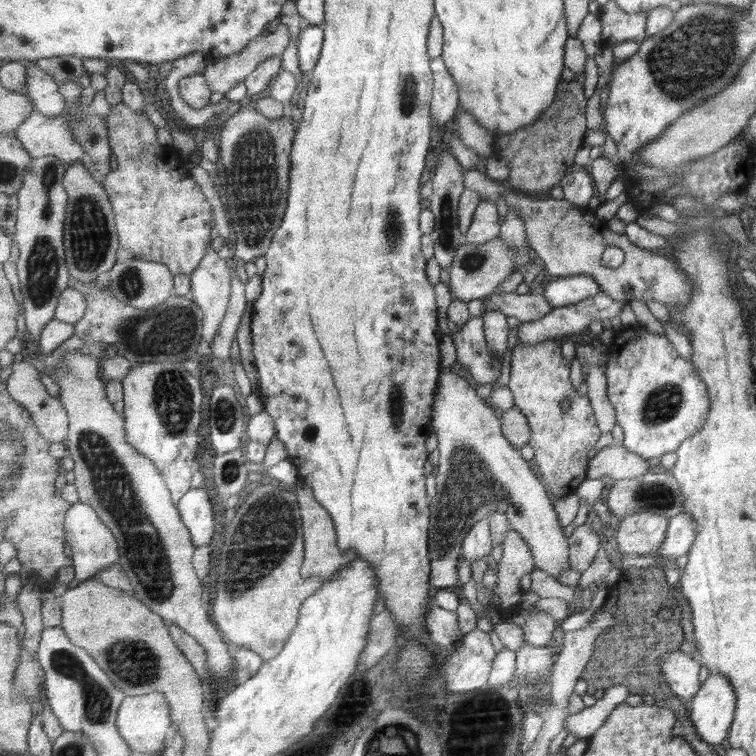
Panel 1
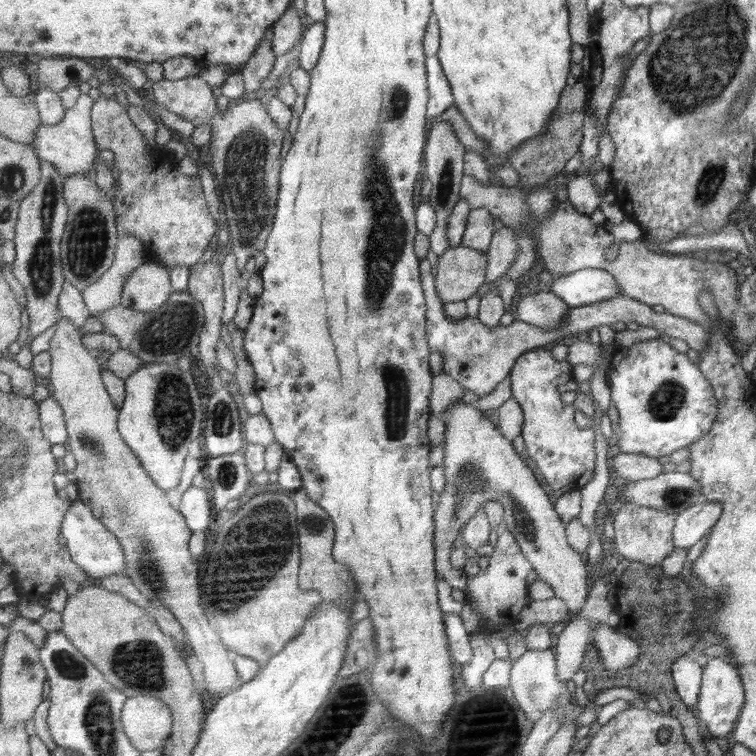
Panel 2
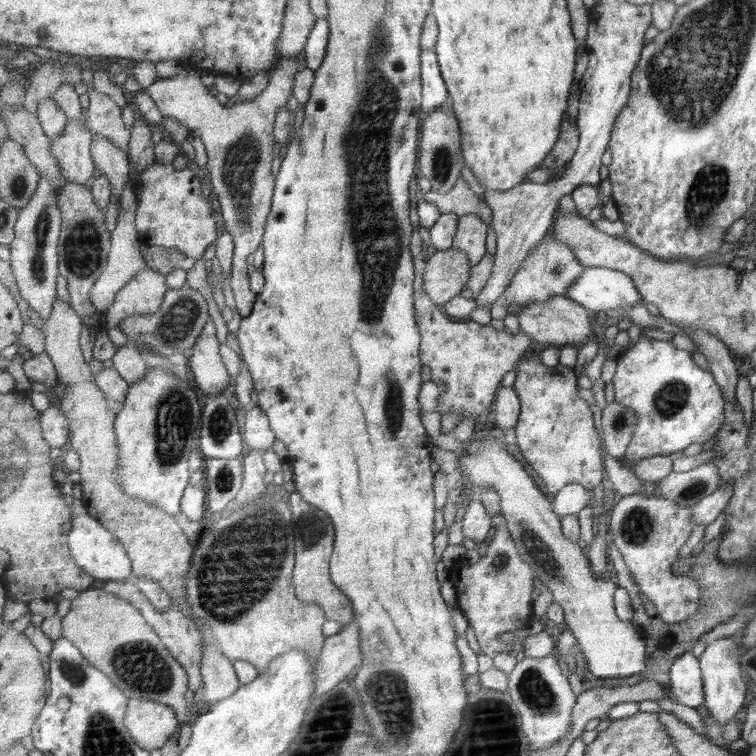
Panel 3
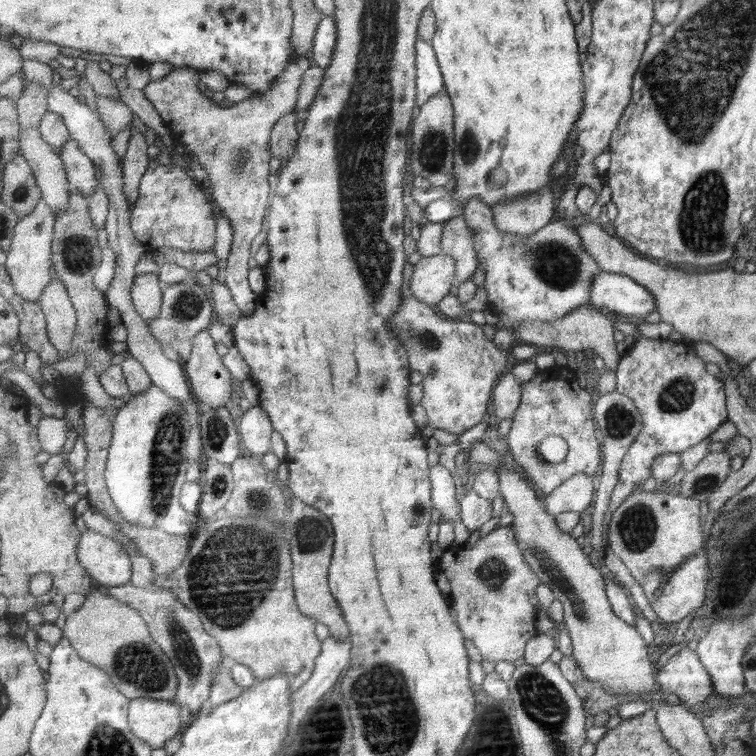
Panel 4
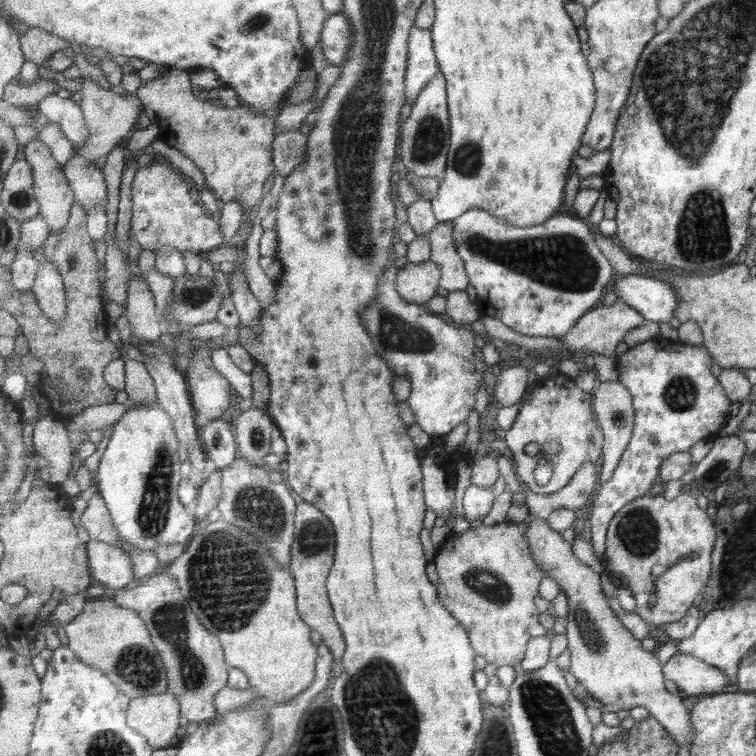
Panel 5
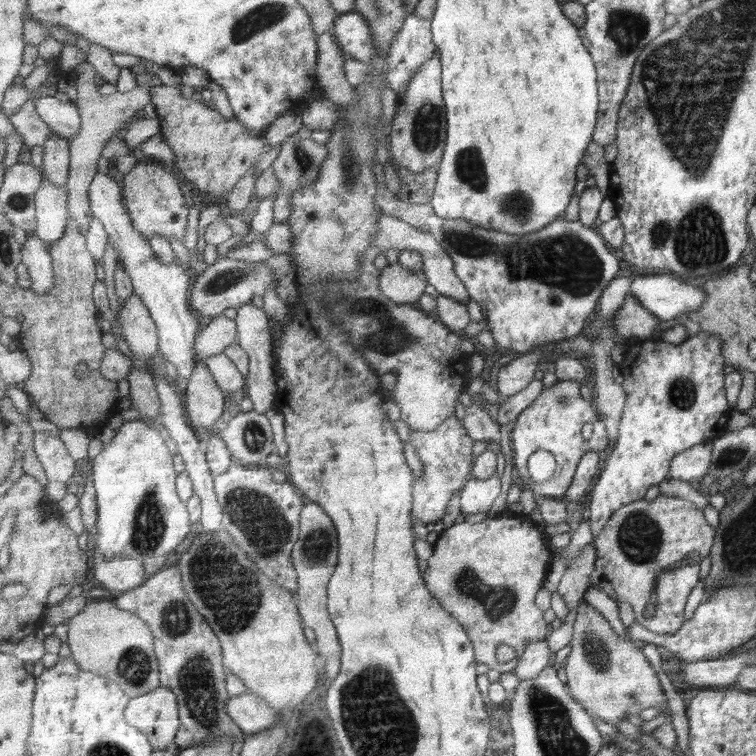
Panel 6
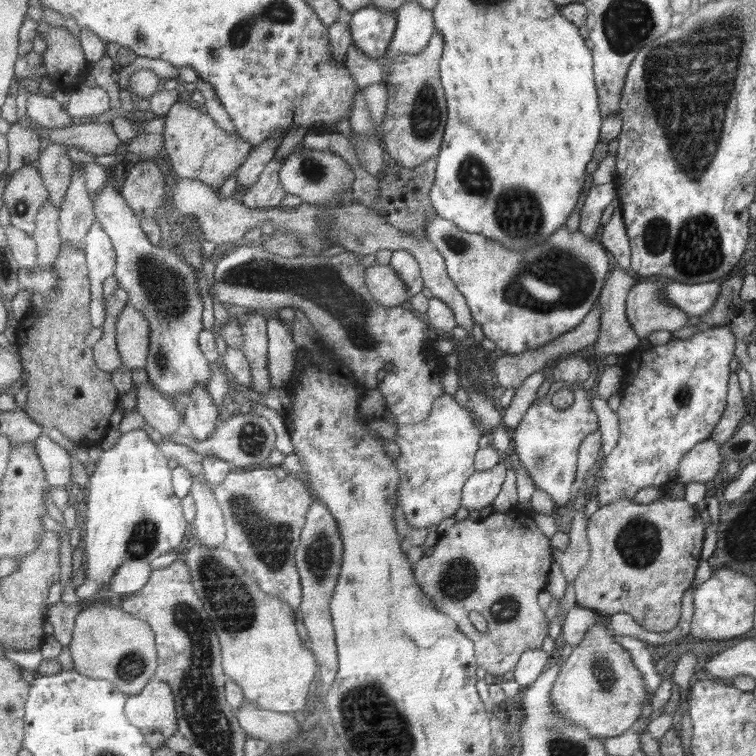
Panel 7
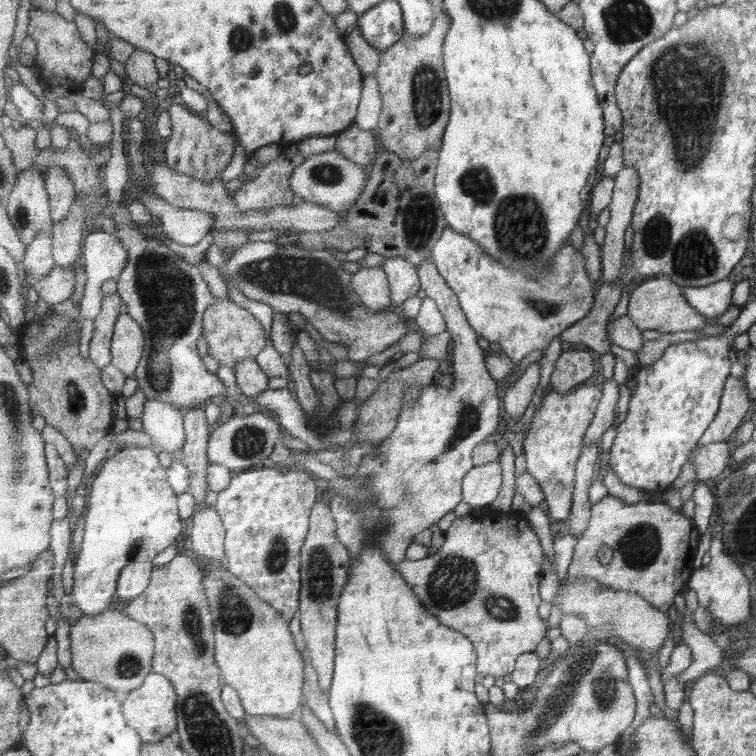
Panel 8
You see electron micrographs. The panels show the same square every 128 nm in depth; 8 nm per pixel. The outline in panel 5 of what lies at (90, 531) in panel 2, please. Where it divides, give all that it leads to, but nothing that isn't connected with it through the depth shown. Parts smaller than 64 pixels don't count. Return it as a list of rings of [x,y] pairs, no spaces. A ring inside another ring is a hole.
[[[99,540],[86,543],[90,560],[90,572],[101,586],[123,589],[135,585],[133,559],[127,551]]]

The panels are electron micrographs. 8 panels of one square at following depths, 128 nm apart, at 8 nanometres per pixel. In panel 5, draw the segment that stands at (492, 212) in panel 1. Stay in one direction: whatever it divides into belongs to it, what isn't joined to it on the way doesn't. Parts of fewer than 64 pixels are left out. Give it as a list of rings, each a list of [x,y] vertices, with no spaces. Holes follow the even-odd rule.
[[[442,222],[430,233],[431,261],[443,268],[442,288],[450,292],[467,290],[470,274],[454,242],[455,226]]]

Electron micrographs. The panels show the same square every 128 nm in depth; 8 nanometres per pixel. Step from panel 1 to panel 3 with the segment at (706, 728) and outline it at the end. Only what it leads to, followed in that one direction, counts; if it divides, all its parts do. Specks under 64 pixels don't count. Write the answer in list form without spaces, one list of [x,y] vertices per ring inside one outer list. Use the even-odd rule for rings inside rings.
[[[736,637],[717,638],[703,646],[698,658],[703,689],[703,716],[711,715],[721,729],[728,719],[731,719],[741,708],[745,700],[746,681],[741,677],[741,668],[738,657],[741,656],[741,647]]]

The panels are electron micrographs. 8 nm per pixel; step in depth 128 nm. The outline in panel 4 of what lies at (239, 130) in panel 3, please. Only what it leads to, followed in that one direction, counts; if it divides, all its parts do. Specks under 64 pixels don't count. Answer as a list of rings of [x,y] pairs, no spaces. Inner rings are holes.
[[[295,55],[273,87],[265,94],[255,94],[230,108],[221,108],[211,98],[199,91],[201,73],[191,67],[175,67],[162,80],[151,81],[143,90],[153,107],[170,129],[175,144],[186,147],[208,174],[212,198],[229,217],[233,225],[234,242],[230,256],[222,265],[221,273],[231,289],[237,306],[244,316],[251,316],[260,301],[259,294],[249,286],[249,260],[253,240],[261,234],[263,223],[269,214],[269,168],[271,168],[272,132],[278,121],[293,113],[299,88],[303,86],[303,74],[313,66],[311,60]]]

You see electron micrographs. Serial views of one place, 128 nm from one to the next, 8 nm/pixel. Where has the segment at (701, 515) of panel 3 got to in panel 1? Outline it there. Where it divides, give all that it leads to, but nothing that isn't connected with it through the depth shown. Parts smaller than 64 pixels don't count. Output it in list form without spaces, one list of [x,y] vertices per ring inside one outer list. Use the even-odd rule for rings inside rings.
[[[681,511],[675,516],[668,517],[669,526],[666,528],[666,538],[658,552],[661,559],[671,557],[676,559],[678,556],[687,554],[695,540],[695,521],[691,520],[691,515]]]

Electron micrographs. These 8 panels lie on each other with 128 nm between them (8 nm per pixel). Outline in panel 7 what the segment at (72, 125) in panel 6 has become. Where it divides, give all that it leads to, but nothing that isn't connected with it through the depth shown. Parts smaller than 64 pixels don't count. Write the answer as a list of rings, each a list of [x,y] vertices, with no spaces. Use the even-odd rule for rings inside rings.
[[[29,93],[26,99],[27,116],[33,120],[33,124],[46,129],[65,129],[69,126],[69,121],[73,125],[79,121],[77,118],[71,119],[65,108],[53,97]]]

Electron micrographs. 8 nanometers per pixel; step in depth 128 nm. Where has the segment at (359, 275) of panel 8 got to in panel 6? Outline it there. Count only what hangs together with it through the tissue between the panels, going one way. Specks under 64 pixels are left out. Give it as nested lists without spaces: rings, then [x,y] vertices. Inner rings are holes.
[[[401,263],[388,264],[383,269],[382,278],[379,279],[379,288],[385,296],[397,304],[415,305],[425,293],[425,286],[429,284],[427,274],[413,272]]]

